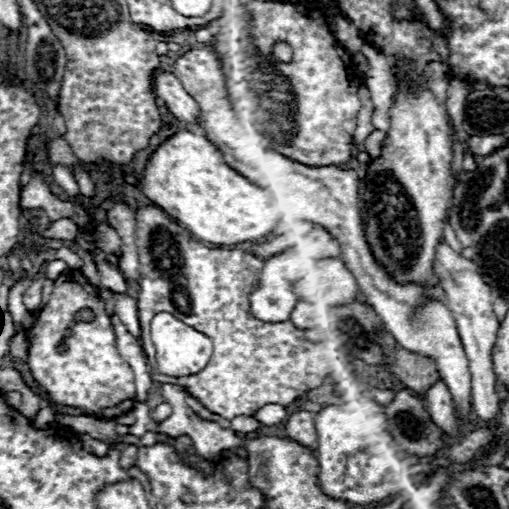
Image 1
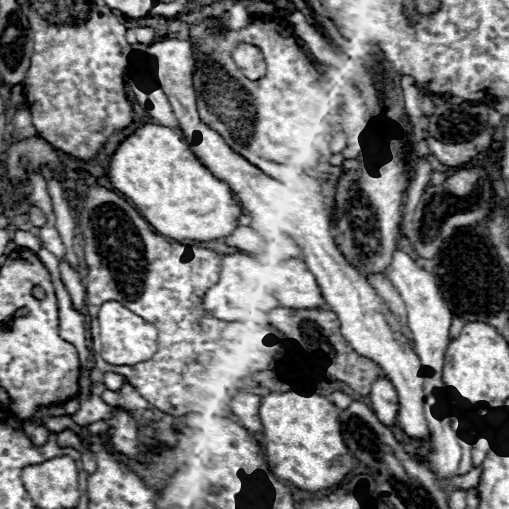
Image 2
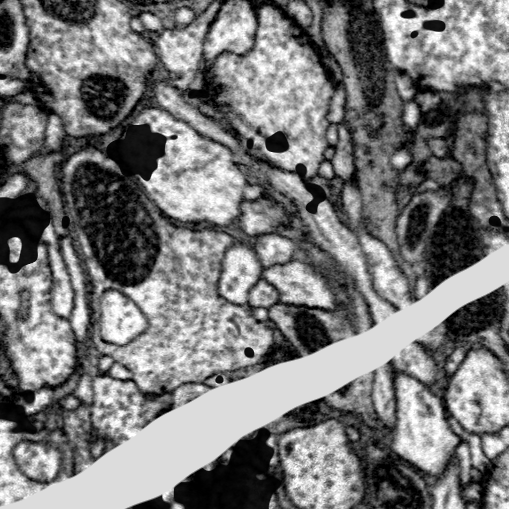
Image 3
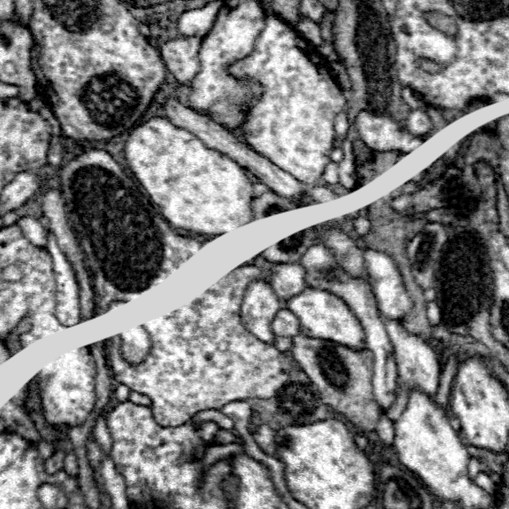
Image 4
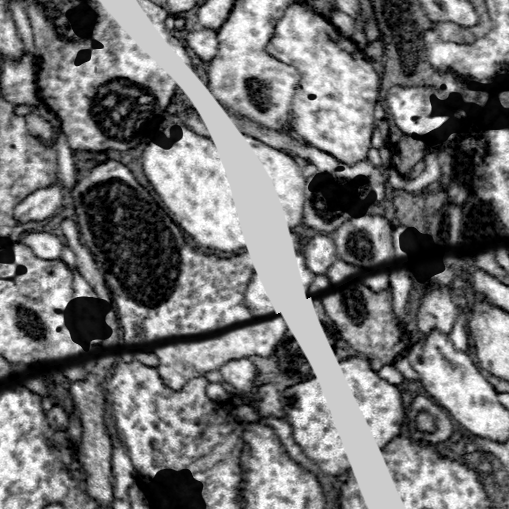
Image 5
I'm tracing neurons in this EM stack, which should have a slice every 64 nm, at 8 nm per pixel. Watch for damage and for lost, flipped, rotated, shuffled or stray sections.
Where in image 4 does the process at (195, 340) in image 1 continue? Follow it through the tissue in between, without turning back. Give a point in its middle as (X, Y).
(136, 344)

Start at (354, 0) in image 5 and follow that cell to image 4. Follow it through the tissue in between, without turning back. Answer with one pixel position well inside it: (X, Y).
(311, 8)

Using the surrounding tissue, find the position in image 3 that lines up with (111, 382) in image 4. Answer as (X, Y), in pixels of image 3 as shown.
(96, 355)

